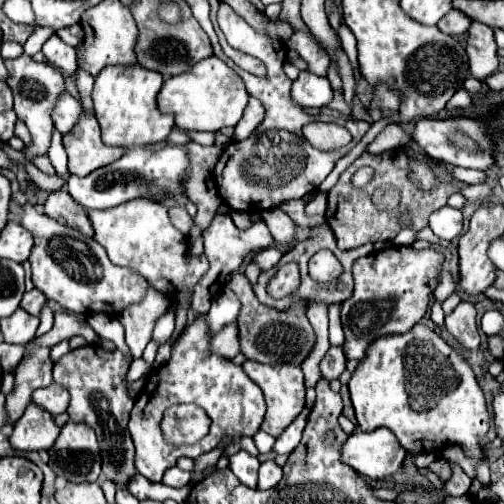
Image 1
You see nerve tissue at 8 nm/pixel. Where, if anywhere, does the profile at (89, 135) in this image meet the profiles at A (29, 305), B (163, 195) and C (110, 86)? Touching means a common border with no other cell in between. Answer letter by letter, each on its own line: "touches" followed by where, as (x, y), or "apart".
A: apart
B: touches (100, 167)
C: touches (101, 134)

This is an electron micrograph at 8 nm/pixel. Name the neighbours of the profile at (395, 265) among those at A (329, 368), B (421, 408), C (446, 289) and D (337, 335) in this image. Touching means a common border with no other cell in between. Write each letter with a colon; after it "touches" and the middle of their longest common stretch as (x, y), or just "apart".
A: touches (345, 354)
B: touches (384, 335)
C: touches (438, 281)
D: touches (342, 325)

